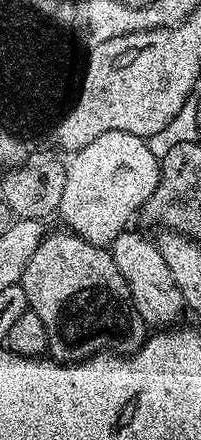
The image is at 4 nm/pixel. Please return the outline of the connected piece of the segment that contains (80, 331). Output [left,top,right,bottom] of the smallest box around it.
[19,230,150,364]

